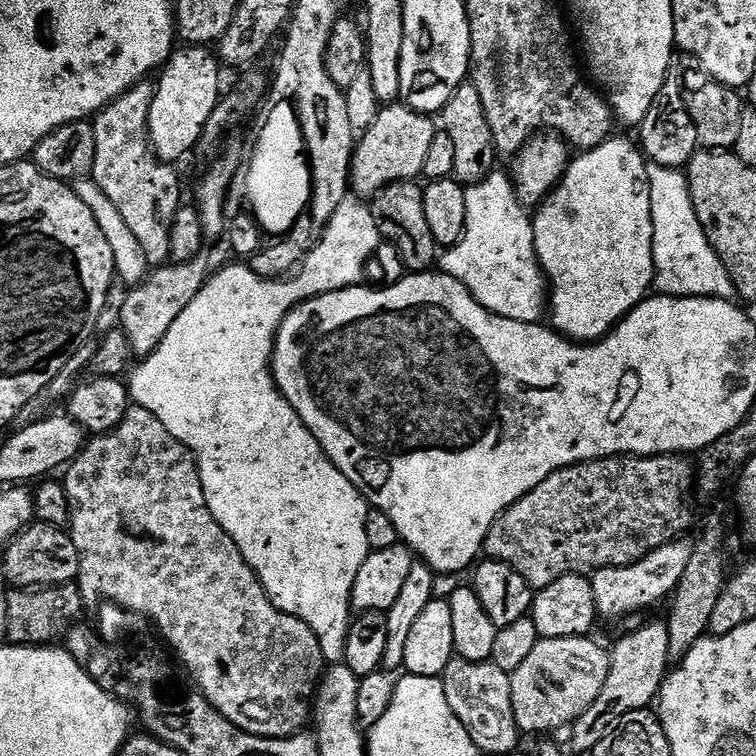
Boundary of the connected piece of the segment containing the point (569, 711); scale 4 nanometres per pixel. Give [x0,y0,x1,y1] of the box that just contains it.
[512,636,612,733]

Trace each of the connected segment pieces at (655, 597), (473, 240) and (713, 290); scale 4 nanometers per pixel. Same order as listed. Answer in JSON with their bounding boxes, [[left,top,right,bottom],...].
[[591,538,692,617],[439,172,546,324],[648,164,736,300]]

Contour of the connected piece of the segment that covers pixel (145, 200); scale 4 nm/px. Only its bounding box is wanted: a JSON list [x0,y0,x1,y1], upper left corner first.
[91,82,180,267]

